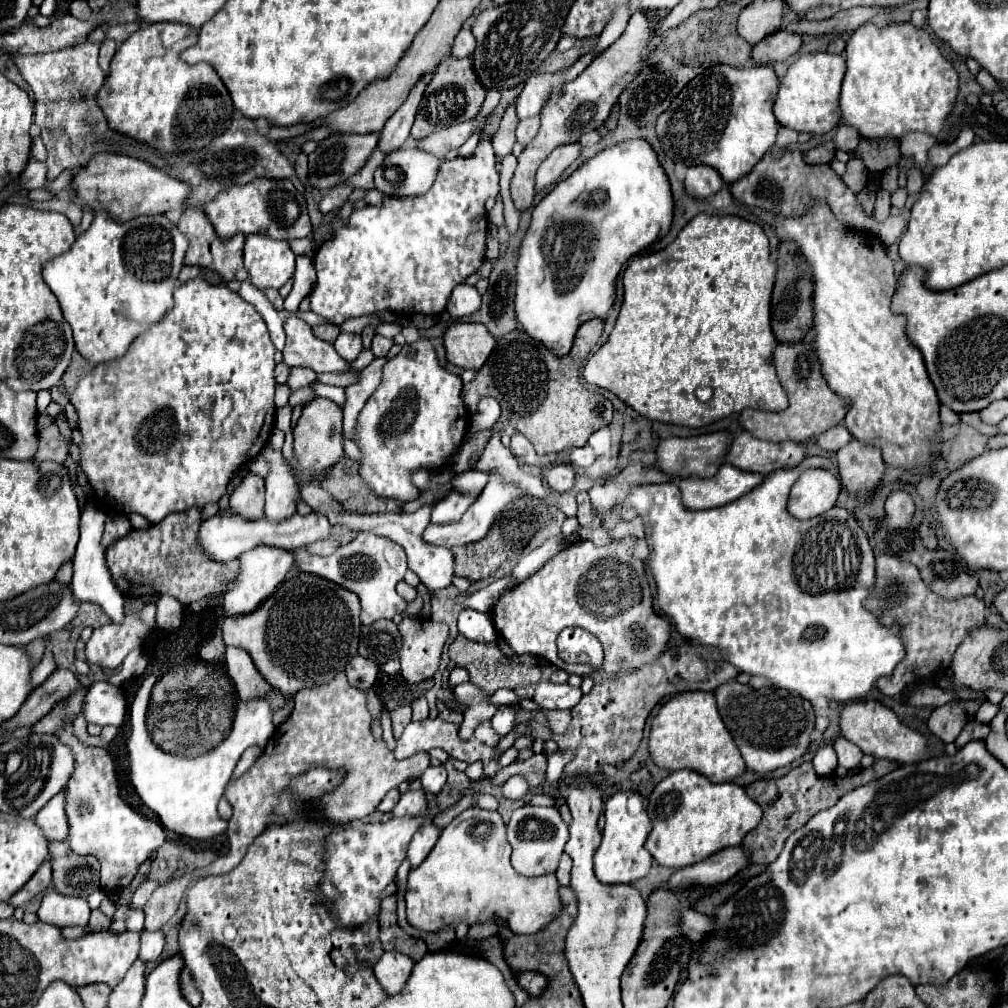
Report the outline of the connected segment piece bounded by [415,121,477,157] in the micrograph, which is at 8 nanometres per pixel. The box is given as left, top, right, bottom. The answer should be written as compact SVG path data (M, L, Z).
M465 121L461 125L453 125L449 129L435 131L433 135L423 137L421 141L415 141L415 147L425 149L427 153L433 153L435 157L443 157L447 151L461 147L471 135L471 131L475 129L475 125L477 121Z

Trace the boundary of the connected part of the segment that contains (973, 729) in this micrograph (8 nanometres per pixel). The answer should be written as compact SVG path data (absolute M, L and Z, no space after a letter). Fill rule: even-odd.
M971 719L965 729L959 733L959 737L955 739L957 749L961 749L963 745L967 745L969 741L977 741L977 739L985 739L989 735L989 725L987 723L979 723L975 719Z

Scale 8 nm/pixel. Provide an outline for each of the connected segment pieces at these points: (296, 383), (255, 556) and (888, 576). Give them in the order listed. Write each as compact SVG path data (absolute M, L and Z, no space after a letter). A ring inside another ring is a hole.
M291 367L291 371L289 371L289 379L287 379L287 385L289 385L291 393L293 393L293 391L297 391L297 389L301 389L301 387L309 386L315 377L317 377L317 374L313 373L311 369Z
M273 547L249 549L249 551L245 551L239 557L239 561L241 561L239 577L237 577L235 585L223 597L225 615L247 615L253 609L257 609L261 605L261 601L265 597L269 597L275 591L275 587L285 579L285 575L289 573L289 569L295 563L291 551L287 551L287 549L273 549Z
M879 555L875 559L875 583L865 599L865 609L879 617L881 625L901 625L901 641L905 645L905 661L897 665L893 677L877 681L877 689L887 697L899 697L903 687L915 679L929 677L939 669L947 669L953 659L953 649L965 639L969 629L985 625L985 603L975 595L959 599L943 599L933 593L921 579L919 569L897 557ZM901 667L901 671L899 671Z

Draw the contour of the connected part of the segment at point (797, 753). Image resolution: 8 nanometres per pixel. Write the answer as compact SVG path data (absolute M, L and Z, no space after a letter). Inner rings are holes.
M729 681L719 685L715 691L719 715L729 729L733 741L737 743L749 769L757 773L769 773L777 767L785 767L799 759L809 743L815 729L815 713L809 701L797 697L797 693L785 693L785 689L753 689L749 683Z

